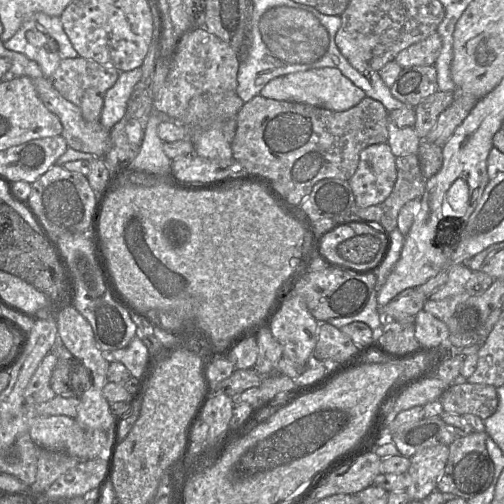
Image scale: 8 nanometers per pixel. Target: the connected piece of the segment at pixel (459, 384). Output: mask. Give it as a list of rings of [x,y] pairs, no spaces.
[[[460,379],[443,392],[439,399],[443,409],[458,415],[473,414],[485,420],[497,409],[497,389],[492,385],[469,383],[466,380]]]

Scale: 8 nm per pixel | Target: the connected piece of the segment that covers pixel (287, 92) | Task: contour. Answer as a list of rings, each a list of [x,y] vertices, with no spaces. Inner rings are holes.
[[[324,67],[299,71],[270,80],[261,90],[264,98],[305,103],[333,111],[345,111],[366,97],[365,92],[337,68]]]

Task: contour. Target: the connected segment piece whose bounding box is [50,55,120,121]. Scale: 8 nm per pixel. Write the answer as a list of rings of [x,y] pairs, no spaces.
[[[81,56],[61,59],[50,79],[57,91],[67,100],[78,106],[87,121],[99,121],[104,96],[119,77],[120,71],[111,65],[104,65]]]

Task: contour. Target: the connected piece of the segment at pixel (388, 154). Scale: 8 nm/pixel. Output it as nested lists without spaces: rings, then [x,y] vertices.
[[[388,143],[366,147],[360,153],[358,167],[348,183],[357,207],[369,207],[385,201],[397,179],[396,156]]]

